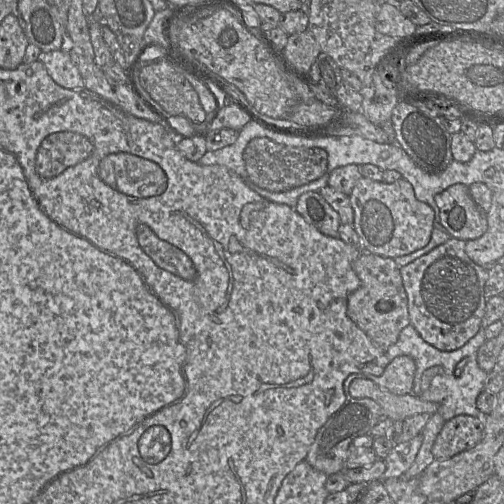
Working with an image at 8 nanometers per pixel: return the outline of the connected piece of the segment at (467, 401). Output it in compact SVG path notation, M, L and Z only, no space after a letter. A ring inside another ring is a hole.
M410 323L400 333L395 344L386 351L389 360L397 356L407 355L416 363L412 394L422 400L437 403L439 413L445 421L461 414L483 417L477 408L478 395L484 390L484 381L488 373L482 370L477 362L478 349L486 342L485 328L480 328L477 334L464 346L453 351L441 351L422 339L415 327ZM460 361L466 361L460 376L455 375L455 368Z

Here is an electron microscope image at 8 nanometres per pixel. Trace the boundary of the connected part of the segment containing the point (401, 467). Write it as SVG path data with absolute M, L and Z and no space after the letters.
M422 434L417 435L409 441L395 443L393 449L386 456L386 470L381 480L389 478L401 478L414 463L423 443Z

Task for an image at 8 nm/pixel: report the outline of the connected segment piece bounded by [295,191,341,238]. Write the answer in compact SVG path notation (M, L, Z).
M307 191L300 195L295 209L322 234L335 238L339 236L340 216L319 192Z

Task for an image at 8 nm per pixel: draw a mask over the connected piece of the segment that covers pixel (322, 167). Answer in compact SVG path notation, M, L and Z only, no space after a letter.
M266 137L249 141L243 159L251 181L257 186L273 191L285 192L308 184L327 173L327 152L318 147L289 147Z

